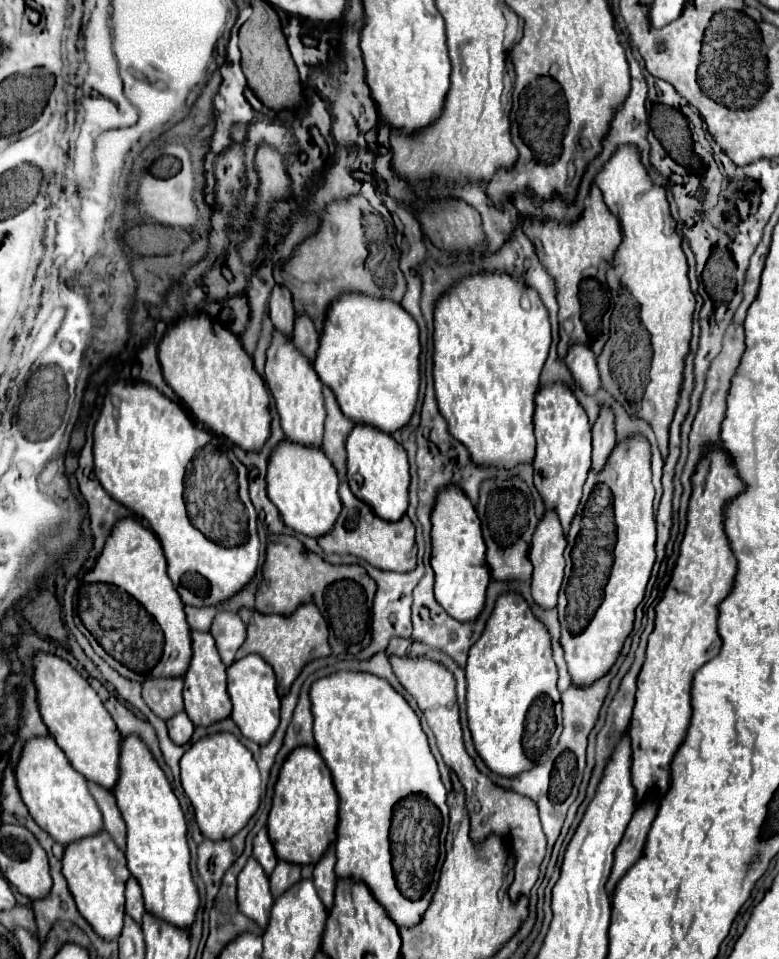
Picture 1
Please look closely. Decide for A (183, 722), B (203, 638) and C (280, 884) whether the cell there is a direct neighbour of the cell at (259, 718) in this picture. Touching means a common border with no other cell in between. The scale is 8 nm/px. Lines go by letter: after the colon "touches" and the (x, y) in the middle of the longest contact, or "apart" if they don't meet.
A: apart
B: touches (228, 693)
C: apart

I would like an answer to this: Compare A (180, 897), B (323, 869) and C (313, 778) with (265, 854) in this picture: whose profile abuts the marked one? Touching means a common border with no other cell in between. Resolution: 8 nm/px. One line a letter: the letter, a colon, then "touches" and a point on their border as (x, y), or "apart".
A: apart
B: apart
C: touches (271, 844)

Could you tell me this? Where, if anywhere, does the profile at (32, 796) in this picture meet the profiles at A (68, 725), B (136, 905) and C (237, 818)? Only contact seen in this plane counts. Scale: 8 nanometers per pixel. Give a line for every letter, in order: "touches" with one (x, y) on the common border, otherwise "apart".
A: touches (68, 759)
B: apart
C: apart

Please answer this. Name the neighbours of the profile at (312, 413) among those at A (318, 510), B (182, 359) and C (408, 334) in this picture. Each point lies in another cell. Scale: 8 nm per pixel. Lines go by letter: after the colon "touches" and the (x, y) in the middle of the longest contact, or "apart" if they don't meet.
A: touches (301, 446)
B: touches (266, 386)
C: touches (317, 374)

